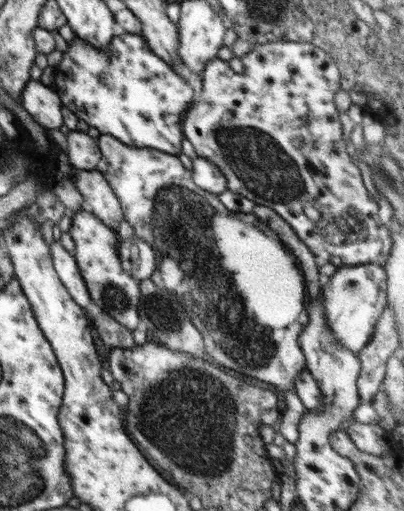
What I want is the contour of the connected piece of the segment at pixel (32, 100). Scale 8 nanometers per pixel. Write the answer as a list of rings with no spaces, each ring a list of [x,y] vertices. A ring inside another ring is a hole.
[[[30,79],[24,87],[22,98],[22,106],[31,114],[33,119],[44,129],[59,129],[63,125],[62,110],[63,102],[54,89],[42,84],[39,80]]]

